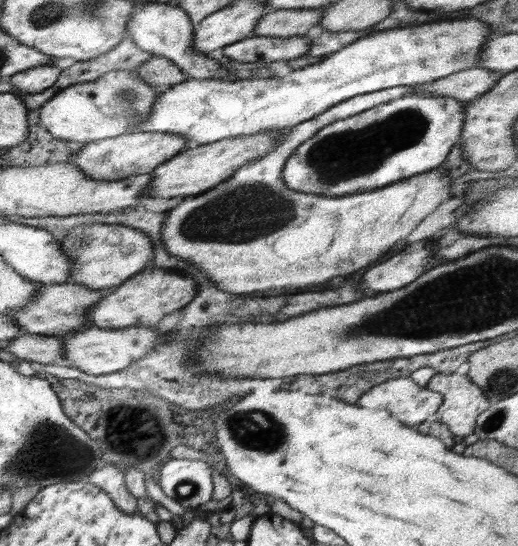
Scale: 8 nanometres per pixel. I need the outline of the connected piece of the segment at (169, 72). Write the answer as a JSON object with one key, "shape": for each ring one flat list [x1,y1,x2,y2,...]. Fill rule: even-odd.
{"shape":[[160,55,150,57,148,61,134,68,134,71,137,72,138,78,142,78,146,84,154,87,164,86,164,84,173,87,186,81,181,68]]}

